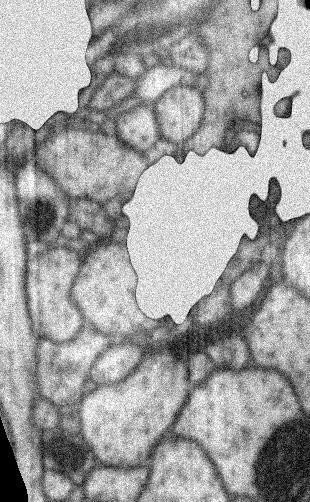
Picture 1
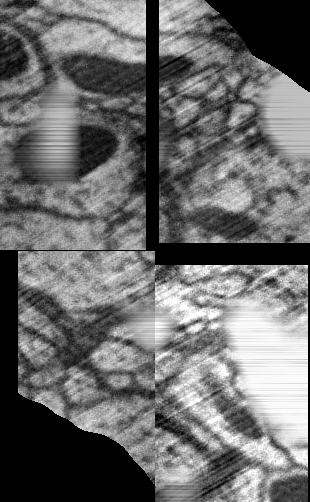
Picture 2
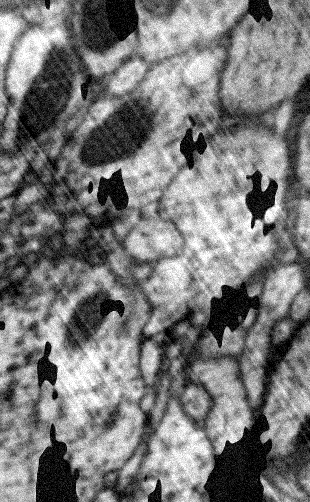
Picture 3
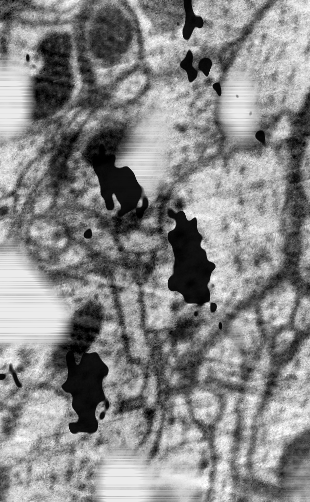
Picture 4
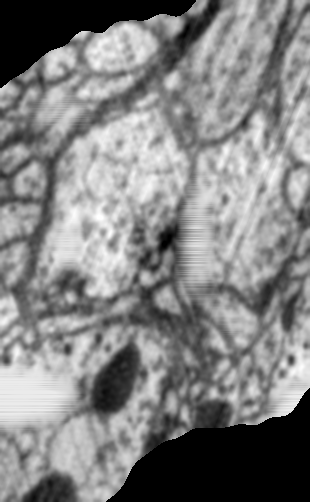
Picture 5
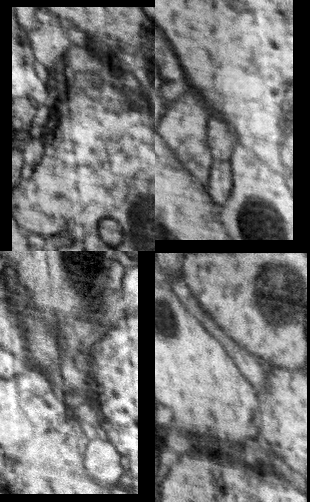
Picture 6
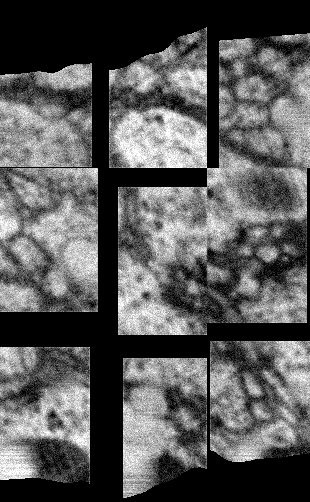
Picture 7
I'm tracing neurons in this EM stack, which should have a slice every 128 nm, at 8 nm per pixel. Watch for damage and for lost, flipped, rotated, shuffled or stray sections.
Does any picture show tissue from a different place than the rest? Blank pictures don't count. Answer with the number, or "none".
1

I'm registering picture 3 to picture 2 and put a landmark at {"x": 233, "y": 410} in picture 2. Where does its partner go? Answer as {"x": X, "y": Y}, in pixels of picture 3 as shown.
{"x": 218, "y": 405}

